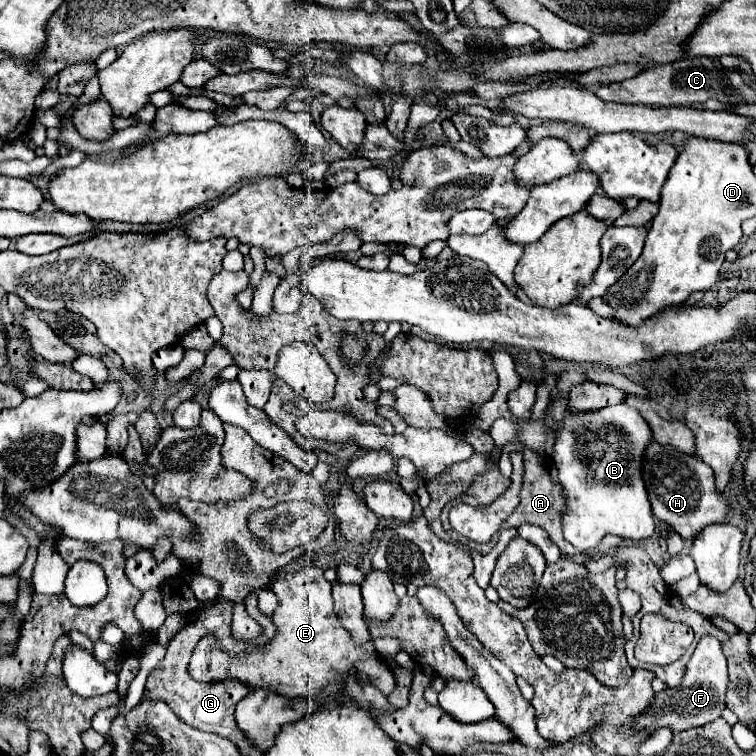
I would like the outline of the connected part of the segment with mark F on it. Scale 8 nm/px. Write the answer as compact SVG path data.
M702 637L692 659L686 665L684 679L678 687L666 687L664 691L656 693L650 707L644 713L638 713L628 719L630 729L636 733L654 735L660 727L670 727L672 733L708 725L722 717L726 709L726 689L728 689L728 667L722 653L722 647L716 637Z

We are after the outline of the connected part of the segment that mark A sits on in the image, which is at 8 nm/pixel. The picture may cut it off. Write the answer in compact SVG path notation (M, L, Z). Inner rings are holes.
M526 449L524 451L524 481L522 481L522 489L520 489L520 503L514 509L514 513L504 521L502 529L520 527L524 523L538 525L544 531L548 531L550 539L560 547L560 551L564 555L574 555L576 547L572 547L562 535L560 515L562 515L564 507L566 507L566 499L562 497L562 485L560 485L560 481L556 477L556 467L554 467L552 457L550 455L540 455L540 453L532 451L532 449Z

